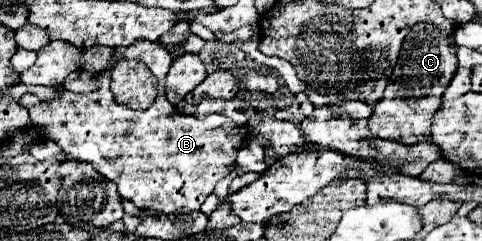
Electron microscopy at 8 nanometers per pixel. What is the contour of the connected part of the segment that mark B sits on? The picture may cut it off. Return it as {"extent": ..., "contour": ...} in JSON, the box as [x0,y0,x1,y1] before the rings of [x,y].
{"extent":[19,42,249,214],"contour":[[[135,42],[129,48],[115,48],[115,54],[128,60],[145,62],[157,76],[161,94],[153,108],[135,112],[121,106],[111,96],[111,71],[97,76],[97,90],[91,94],[63,94],[51,102],[41,102],[33,94],[25,94],[19,102],[29,110],[33,122],[41,122],[49,130],[51,140],[73,160],[89,162],[93,168],[117,184],[119,194],[131,200],[137,208],[171,214],[179,208],[199,210],[215,184],[225,178],[233,166],[237,150],[249,136],[249,124],[235,124],[223,114],[213,114],[205,120],[181,116],[165,98],[165,76],[173,56],[157,42]]]}

